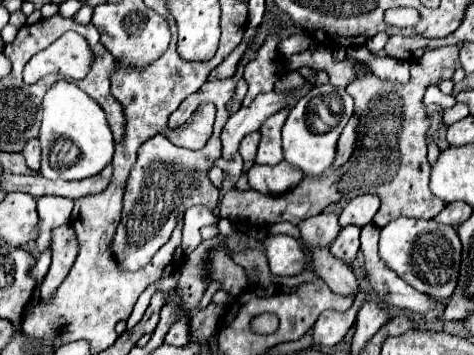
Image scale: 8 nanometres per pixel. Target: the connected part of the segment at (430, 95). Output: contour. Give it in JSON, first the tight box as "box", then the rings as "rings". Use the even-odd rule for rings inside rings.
{"box":[424,86,456,110],"rings":[[[428,86],[428,88],[426,88],[426,94],[424,94],[424,102],[426,102],[426,106],[428,106],[428,104],[438,104],[438,106],[442,106],[442,108],[446,110],[446,108],[454,106],[456,100],[454,100],[452,96],[442,94],[442,92],[438,90],[438,86]]]}

